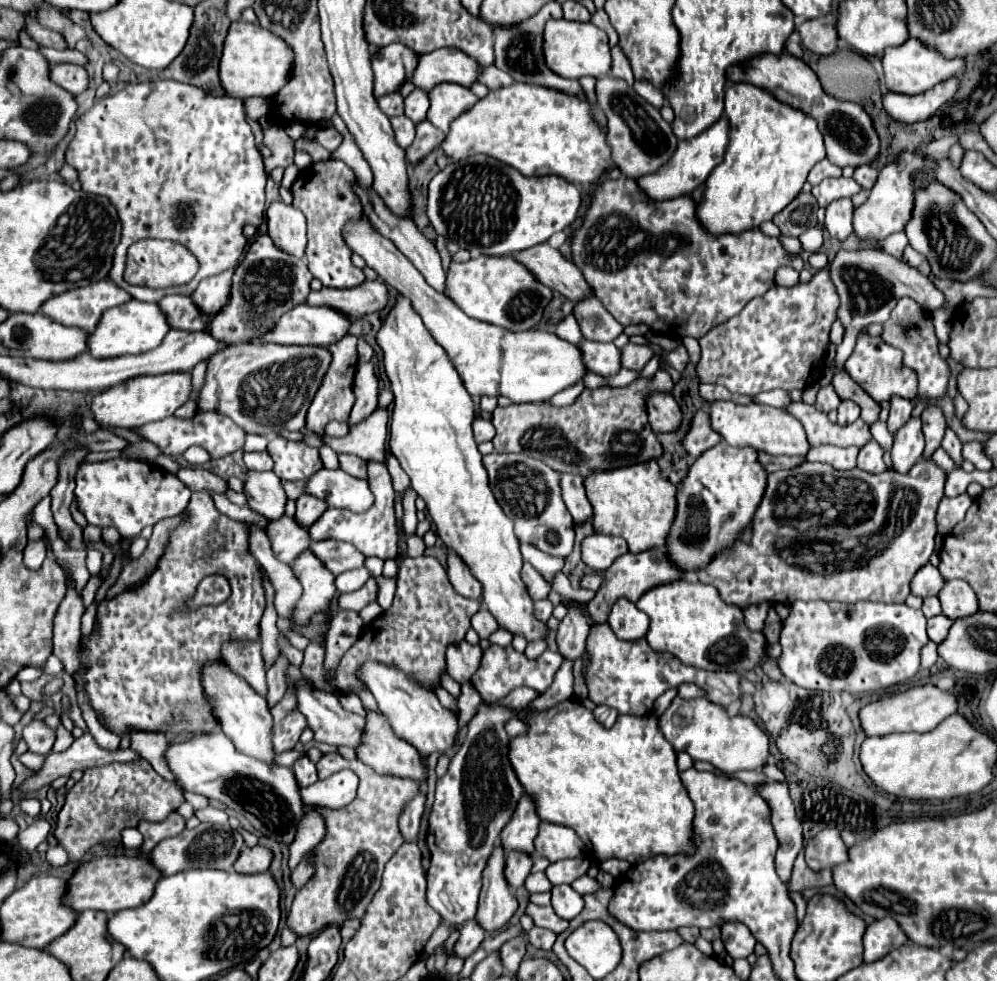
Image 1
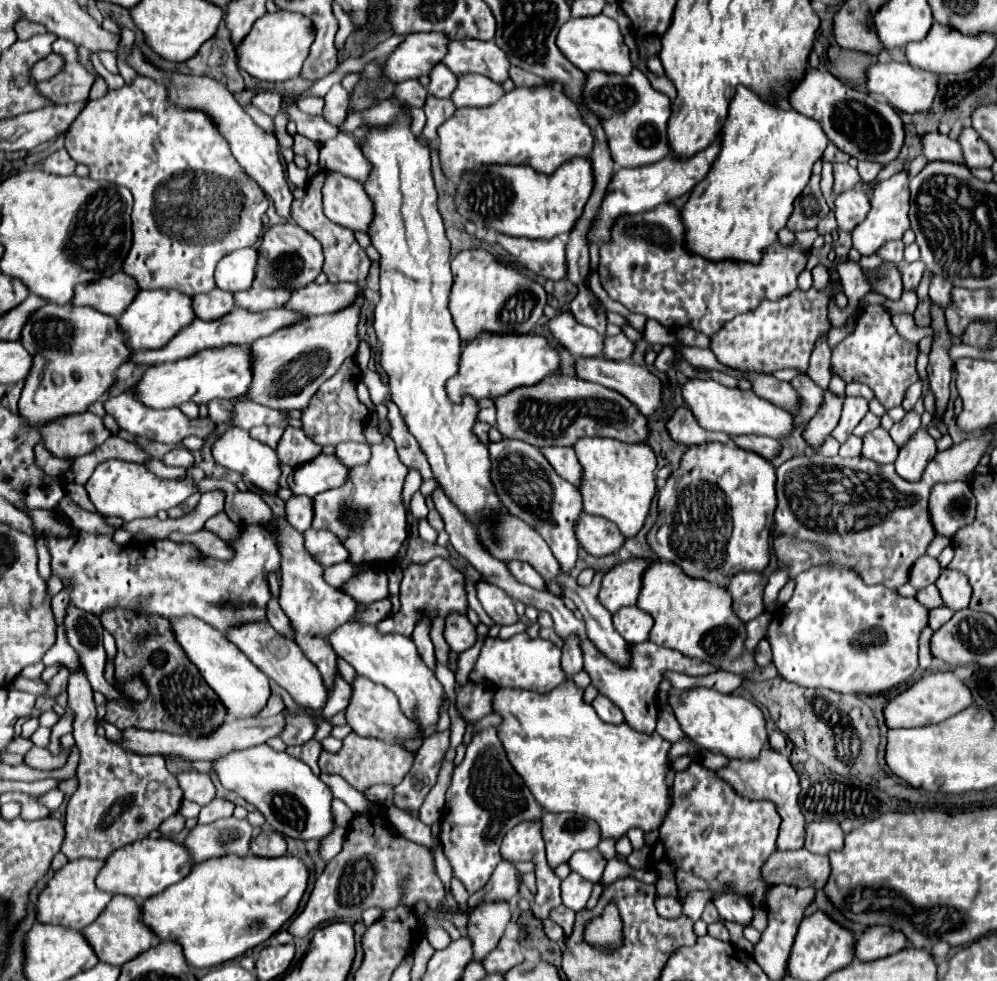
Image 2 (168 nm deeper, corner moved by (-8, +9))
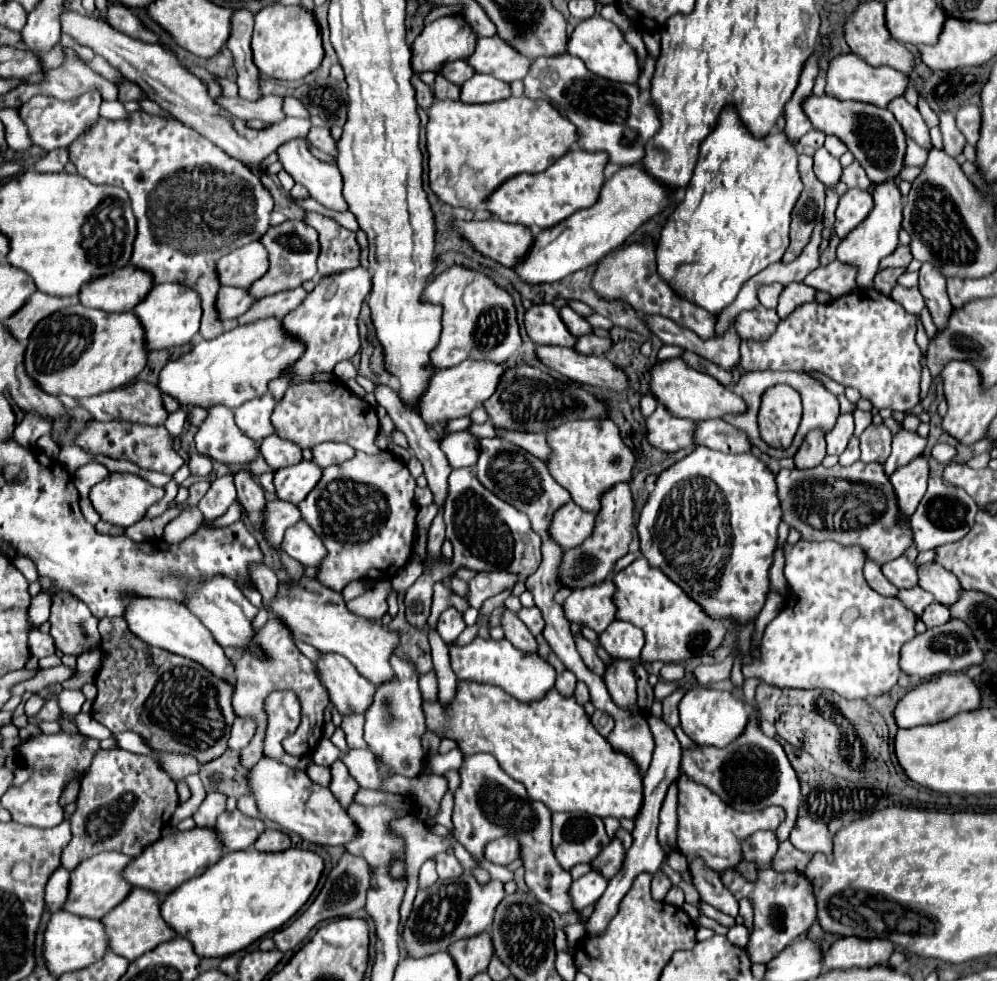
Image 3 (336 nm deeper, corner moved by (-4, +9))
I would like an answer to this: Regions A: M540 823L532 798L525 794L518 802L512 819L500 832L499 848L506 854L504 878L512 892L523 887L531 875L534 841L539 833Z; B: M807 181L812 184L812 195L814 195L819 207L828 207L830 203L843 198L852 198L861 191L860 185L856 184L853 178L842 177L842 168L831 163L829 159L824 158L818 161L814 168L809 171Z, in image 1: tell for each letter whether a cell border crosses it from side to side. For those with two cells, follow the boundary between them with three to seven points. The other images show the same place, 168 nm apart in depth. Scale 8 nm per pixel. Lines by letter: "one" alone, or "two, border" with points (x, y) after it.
A: two, border (506, 854), (511, 851), (519, 851), (532, 856)
B: two, border (841, 176), (827, 177), (813, 186)

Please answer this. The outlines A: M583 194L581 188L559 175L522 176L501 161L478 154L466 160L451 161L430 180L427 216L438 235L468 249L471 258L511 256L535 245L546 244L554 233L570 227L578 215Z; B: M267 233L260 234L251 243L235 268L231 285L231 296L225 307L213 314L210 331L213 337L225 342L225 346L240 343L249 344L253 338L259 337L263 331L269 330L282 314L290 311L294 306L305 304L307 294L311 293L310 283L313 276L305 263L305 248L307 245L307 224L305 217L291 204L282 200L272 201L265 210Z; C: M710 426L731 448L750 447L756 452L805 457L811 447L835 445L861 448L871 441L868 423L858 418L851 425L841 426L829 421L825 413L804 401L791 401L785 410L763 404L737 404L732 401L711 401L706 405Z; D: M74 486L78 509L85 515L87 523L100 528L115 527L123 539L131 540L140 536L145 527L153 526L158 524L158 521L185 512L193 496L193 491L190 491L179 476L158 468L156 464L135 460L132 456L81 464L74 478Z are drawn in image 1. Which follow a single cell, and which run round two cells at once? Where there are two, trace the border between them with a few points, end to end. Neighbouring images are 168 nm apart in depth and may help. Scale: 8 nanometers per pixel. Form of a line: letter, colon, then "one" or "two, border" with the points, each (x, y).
A: one
B: two, border (266, 234), (278, 247), (304, 258)
C: two, border (784, 410), (800, 423), (805, 432), (806, 440), (811, 446)
D: one

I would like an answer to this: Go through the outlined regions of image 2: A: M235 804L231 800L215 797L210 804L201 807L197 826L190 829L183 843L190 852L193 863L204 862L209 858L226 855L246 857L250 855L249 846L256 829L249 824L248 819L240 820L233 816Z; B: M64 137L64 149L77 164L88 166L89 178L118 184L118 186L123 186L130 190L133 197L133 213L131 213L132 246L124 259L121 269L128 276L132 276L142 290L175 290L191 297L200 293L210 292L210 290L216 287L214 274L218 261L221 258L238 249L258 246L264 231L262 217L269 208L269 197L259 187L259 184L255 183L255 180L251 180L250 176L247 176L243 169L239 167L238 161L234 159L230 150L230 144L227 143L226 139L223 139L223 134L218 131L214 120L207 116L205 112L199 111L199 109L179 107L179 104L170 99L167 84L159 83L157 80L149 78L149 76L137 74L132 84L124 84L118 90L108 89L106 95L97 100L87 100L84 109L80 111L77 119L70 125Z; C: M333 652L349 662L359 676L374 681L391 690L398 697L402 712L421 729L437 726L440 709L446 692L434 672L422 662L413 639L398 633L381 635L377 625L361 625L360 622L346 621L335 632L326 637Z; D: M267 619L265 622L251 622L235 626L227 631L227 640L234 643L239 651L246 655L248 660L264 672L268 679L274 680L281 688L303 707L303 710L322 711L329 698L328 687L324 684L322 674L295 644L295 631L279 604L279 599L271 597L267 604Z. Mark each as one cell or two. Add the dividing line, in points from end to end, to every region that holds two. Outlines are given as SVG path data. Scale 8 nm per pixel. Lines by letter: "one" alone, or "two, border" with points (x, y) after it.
A: two, border (232, 816), (222, 817), (210, 823), (199, 823)
B: one
C: one
D: two, border (268, 622), (278, 632), (294, 641)

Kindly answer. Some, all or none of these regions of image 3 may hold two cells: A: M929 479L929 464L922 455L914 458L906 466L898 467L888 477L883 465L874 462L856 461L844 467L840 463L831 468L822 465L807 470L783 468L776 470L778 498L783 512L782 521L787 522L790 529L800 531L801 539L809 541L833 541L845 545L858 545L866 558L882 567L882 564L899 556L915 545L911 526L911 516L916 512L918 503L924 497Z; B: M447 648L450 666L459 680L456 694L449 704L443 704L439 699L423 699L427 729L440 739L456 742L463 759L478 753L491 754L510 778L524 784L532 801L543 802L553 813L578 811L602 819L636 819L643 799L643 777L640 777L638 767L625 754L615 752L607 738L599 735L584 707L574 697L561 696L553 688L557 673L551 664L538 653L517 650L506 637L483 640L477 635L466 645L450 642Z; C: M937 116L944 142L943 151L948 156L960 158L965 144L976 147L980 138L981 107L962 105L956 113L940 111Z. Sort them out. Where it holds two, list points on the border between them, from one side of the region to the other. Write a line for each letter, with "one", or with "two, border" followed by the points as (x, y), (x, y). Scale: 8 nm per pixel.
A: two, border (889, 477), (897, 503), (896, 520), (901, 524), (908, 525)
B: two, border (459, 680), (493, 684), (523, 701), (540, 698), (552, 686)
C: two, border (955, 113), (955, 126), (967, 143)

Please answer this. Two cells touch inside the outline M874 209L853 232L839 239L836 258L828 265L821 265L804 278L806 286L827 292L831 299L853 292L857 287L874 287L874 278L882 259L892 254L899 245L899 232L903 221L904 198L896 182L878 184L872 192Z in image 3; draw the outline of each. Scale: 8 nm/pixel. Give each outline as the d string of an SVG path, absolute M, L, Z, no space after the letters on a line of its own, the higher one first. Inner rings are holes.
M896 182L878 184L872 192L874 209L853 232L839 239L836 249L836 260L843 265L853 266L857 271L857 287L874 287L874 278L879 271L882 259L892 254L899 245L899 232L903 221L904 198Z
M834 259L808 274L803 283L817 291L827 292L834 299L857 289L857 271L853 266L843 265Z

